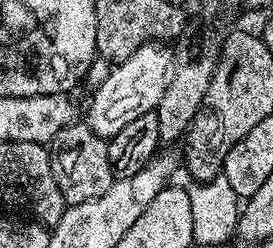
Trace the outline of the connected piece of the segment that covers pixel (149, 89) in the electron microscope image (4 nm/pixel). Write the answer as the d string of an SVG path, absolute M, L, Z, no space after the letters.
M155 41L139 46L126 60L115 63L109 69L112 71L101 80L100 87L93 92L86 121L99 138L112 138L122 132L126 124L138 120L138 116L146 116L155 111L158 100L162 100L162 92L170 73L169 51L164 51L160 46L163 45Z

